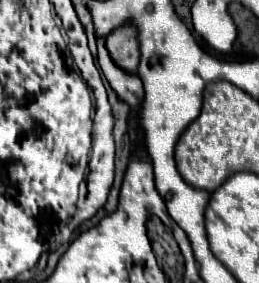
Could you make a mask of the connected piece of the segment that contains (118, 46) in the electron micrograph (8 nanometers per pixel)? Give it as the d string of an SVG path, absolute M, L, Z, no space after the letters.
M124 25L124 27L116 29L114 33L110 33L106 37L106 47L108 47L108 53L112 55L112 61L120 69L124 69L128 73L136 73L140 49L138 49L136 31L132 29L132 25Z

